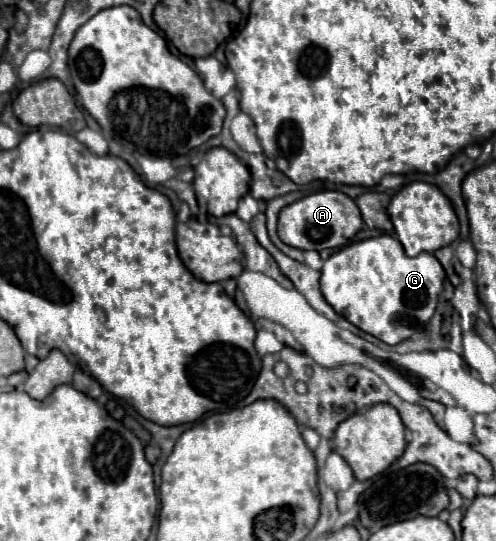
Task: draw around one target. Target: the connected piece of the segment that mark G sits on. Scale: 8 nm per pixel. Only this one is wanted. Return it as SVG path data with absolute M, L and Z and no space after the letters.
M380 235L350 243L332 253L324 261L324 267L320 269L320 291L326 303L330 303L332 309L344 319L348 319L352 325L374 335L386 345L398 345L426 329L430 317L434 315L442 283L444 283L444 269L432 253L420 253L416 257L408 257L404 255L400 241L392 235Z

